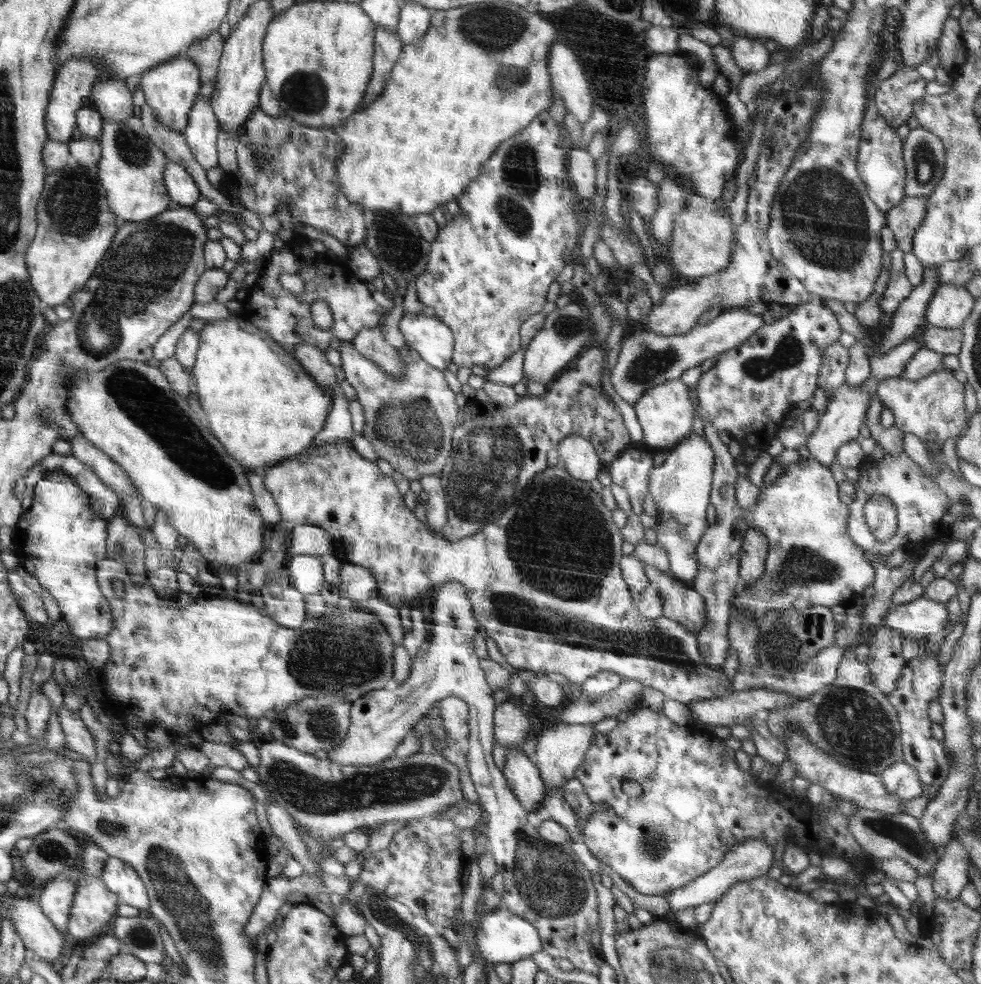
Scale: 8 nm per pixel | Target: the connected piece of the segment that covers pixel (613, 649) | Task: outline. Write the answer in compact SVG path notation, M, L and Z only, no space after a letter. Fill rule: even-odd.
M336 440L334 442L325 442L323 445L314 448L309 447L294 458L284 459L282 464L266 468L265 471L261 472L261 475L266 490L273 494L273 499L281 512L281 524L289 529L295 526L302 526L303 524L311 524L327 530L332 535L333 546L336 548L336 552L333 555L338 558L341 564L357 564L374 573L376 584L378 584L377 593L390 606L398 610L403 604L408 604L410 607L412 600L416 599L417 596L422 596L428 590L438 588L445 582L459 582L463 584L472 605L473 615L484 626L486 636L494 639L500 654L506 660L506 664L523 674L529 674L531 677L534 677L549 672L556 673L566 677L571 683L580 685L600 672L609 671L620 675L624 679L638 680L644 688L652 688L662 692L666 698L686 705L696 704L696 702L702 702L702 700L724 698L728 694L734 694L734 692L729 691L732 679L728 679L724 675L724 670L722 670L720 665L718 669L712 669L708 662L704 661L702 652L699 651L697 637L688 632L685 626L671 618L665 617L663 614L649 619L638 612L636 600L634 600L629 586L621 575L619 562L623 557L621 553L624 541L622 533L620 533L620 529L612 520L611 510L602 503L600 494L590 488L588 481L574 478L560 465L556 467L550 466L544 472L534 475L531 482L521 492L520 498L517 498L494 522L486 524L484 528L481 528L466 539L460 539L456 543L451 543L442 534L438 532L434 534L434 530L428 532L426 522L420 522L404 504L404 494L399 491L398 485L394 484L394 479L386 476L386 474L382 474L376 464L376 461L368 462L366 458L362 458L353 446L348 446L346 440Z

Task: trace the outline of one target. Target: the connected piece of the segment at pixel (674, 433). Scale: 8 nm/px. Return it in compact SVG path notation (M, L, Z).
M680 379L669 380L648 389L634 404L633 408L642 427L642 444L646 448L663 448L667 451L676 447L686 434L692 431L694 405L690 401L687 384Z

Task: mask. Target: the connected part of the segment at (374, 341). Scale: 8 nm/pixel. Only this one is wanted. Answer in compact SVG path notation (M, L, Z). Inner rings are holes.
M362 328L351 340L354 348L365 357L379 363L379 368L391 376L403 376L405 364L395 346L388 344L379 328Z

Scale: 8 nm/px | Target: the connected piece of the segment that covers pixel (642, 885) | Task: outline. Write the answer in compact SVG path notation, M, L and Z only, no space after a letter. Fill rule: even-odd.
M641 705L632 715L608 732L598 734L584 755L583 763L576 768L574 777L582 784L592 804L607 804L606 810L592 813L583 830L583 843L589 851L608 864L622 880L632 884L634 890L648 896L671 893L675 888L691 883L714 868L735 844L763 838L779 851L786 845L787 838L798 838L799 829L806 825L810 832L818 827L824 836L824 846L830 846L831 856L848 862L847 888L860 886L868 871L880 869L878 859L866 852L849 831L848 819L858 811L852 802L827 796L819 805L805 810L798 800L786 798L780 792L770 792L764 780L758 779L752 771L743 771L736 763L736 751L727 747L723 739L710 733L701 733L693 726L679 726L661 712L654 712ZM633 780L642 785L643 793L638 798L630 798L622 791L622 782Z

